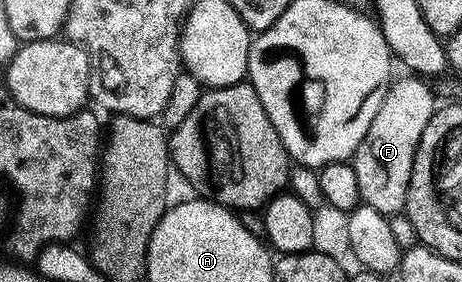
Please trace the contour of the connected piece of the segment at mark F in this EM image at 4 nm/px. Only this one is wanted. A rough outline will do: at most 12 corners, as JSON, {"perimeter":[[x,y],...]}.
{"perimeter":[[420,85],[390,89],[354,158],[368,209],[405,218]]}

